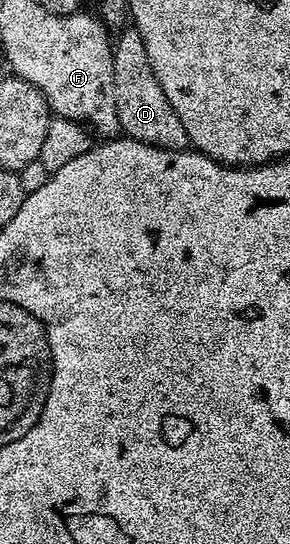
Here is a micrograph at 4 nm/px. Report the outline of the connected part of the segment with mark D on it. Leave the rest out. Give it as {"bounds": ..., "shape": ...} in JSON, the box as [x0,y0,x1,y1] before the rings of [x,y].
{"bounds":[112,26,189,151],"shape":[[[125,26],[115,36],[112,49],[112,68],[114,69],[114,97],[118,109],[121,132],[127,138],[137,139],[146,145],[169,147],[172,151],[183,151],[189,146],[186,128],[178,121],[174,105],[162,93],[162,85],[146,57],[146,41],[137,33],[135,26]]]}

